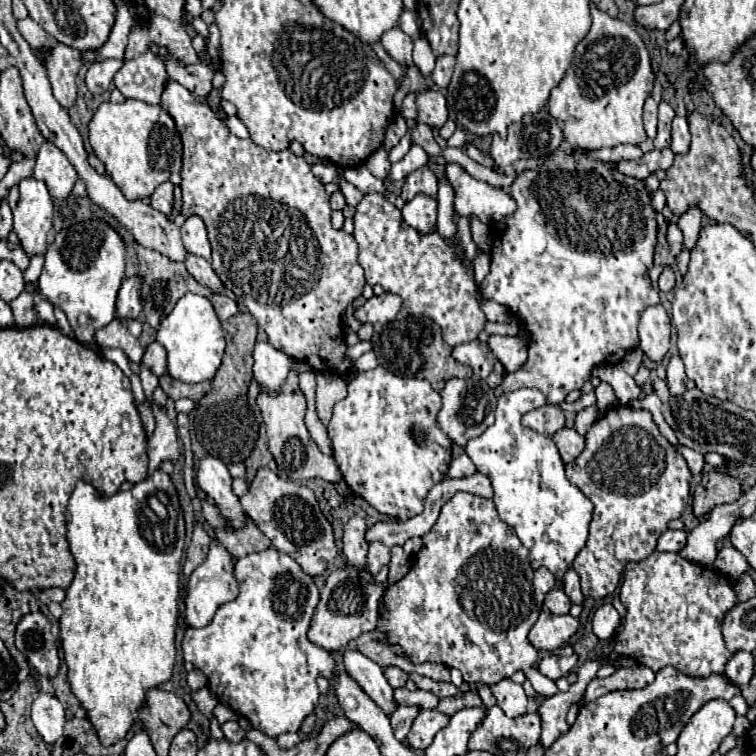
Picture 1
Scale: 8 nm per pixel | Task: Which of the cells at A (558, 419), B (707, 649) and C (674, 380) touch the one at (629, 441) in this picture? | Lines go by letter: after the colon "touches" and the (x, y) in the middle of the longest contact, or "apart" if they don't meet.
A: apart
B: touches (632, 561)
C: apart

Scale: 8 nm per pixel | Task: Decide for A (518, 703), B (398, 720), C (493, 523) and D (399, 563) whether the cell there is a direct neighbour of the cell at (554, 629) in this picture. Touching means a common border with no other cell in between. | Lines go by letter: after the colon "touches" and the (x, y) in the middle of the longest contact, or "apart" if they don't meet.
A: apart
B: apart
C: touches (530, 631)
D: apart

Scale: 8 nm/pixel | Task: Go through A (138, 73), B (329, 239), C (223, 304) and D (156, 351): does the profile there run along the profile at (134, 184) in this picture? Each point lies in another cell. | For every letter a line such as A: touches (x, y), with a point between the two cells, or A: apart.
A: touches (143, 101)
B: touches (177, 133)
C: apart
D: apart

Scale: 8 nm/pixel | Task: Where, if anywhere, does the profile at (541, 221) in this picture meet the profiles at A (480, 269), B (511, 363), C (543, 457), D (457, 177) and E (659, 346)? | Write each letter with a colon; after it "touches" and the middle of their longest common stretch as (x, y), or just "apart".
A: touches (489, 270)
B: touches (523, 364)
C: touches (530, 386)
D: touches (512, 200)
E: touches (638, 321)

